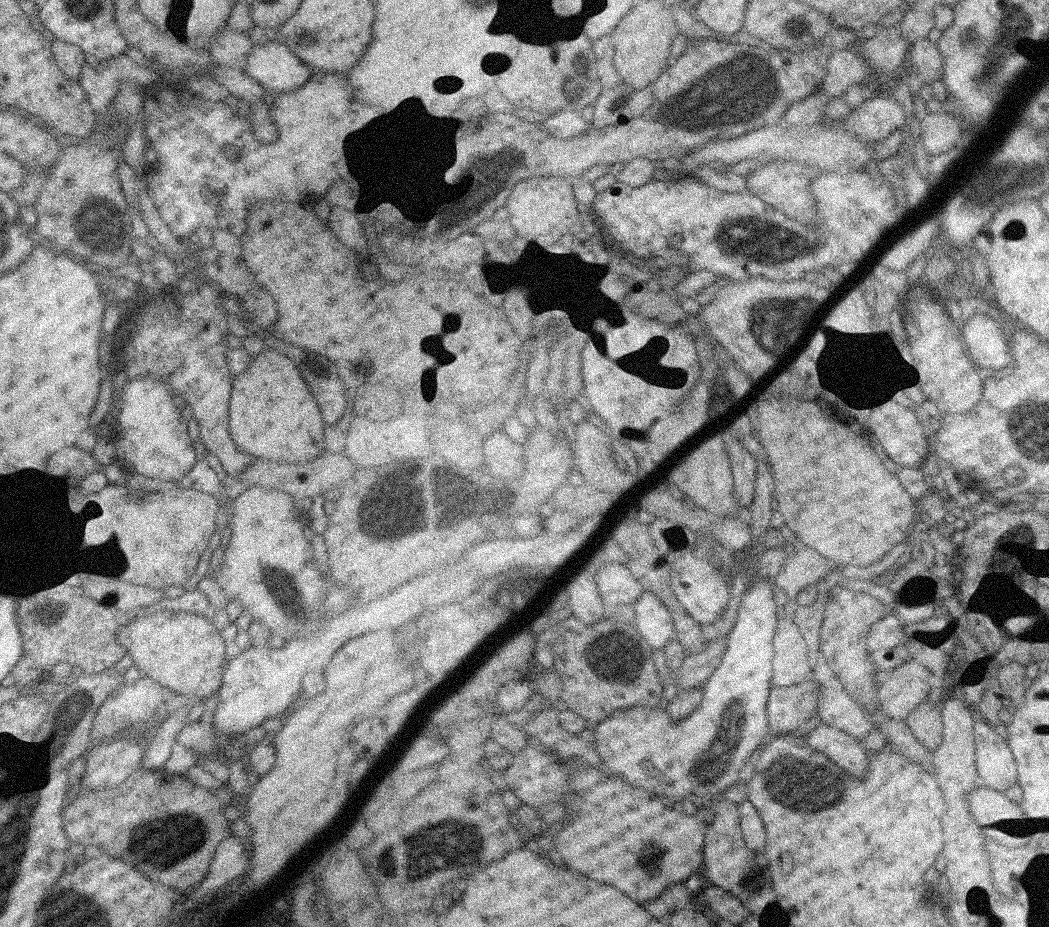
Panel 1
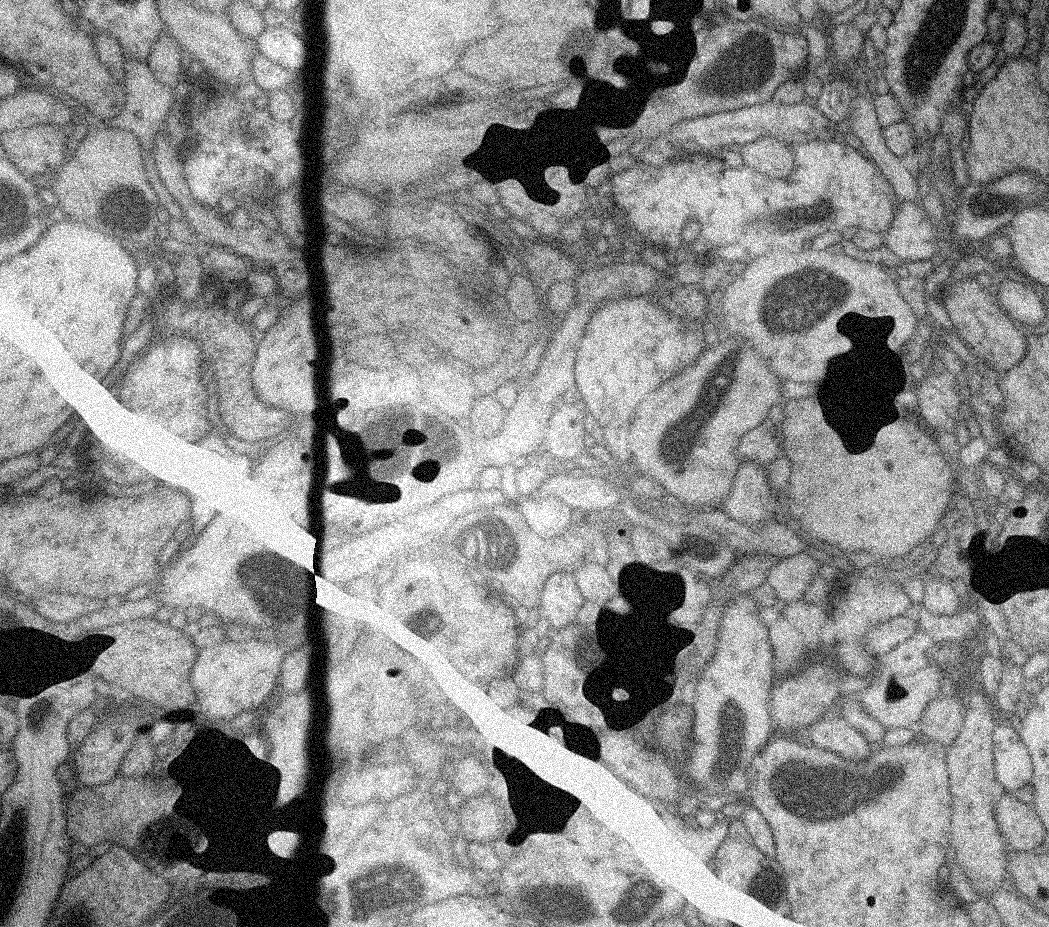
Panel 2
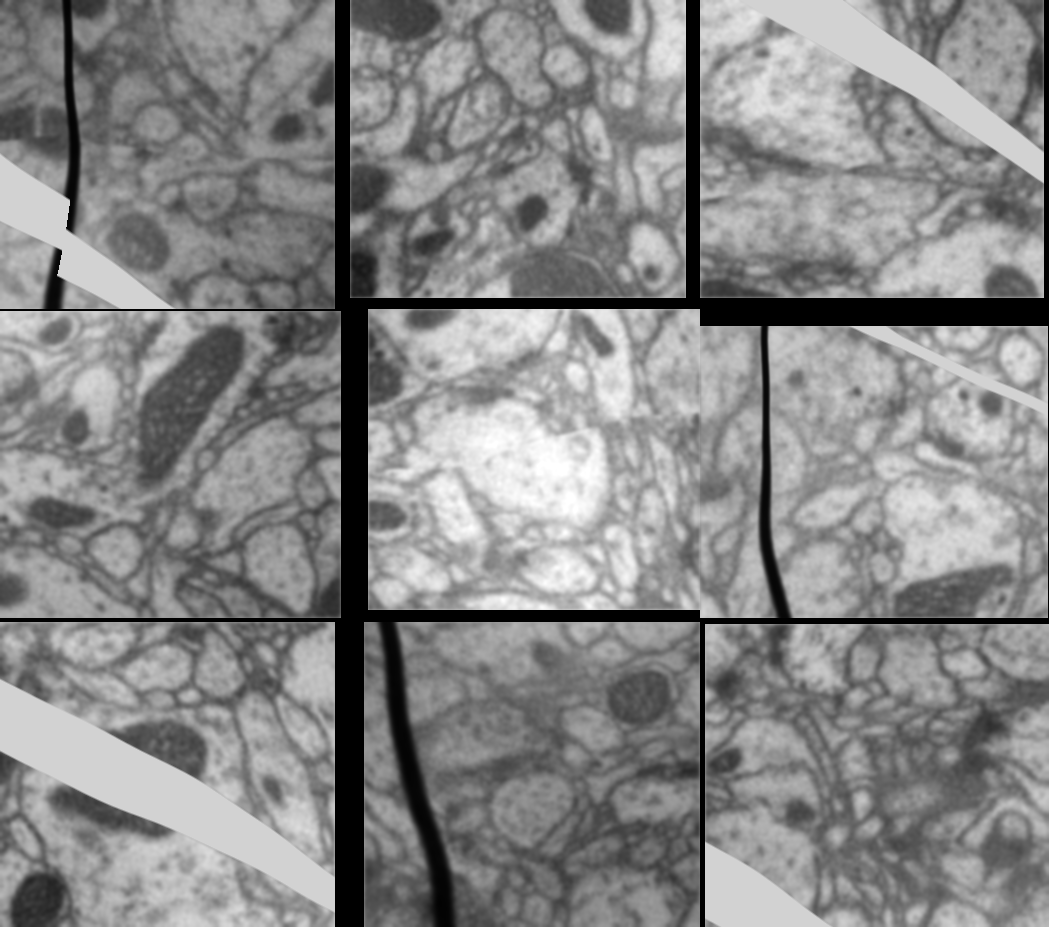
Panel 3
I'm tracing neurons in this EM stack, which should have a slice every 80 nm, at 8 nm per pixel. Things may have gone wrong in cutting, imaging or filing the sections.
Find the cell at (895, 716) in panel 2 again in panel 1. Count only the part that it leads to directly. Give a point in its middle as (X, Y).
(900, 693)

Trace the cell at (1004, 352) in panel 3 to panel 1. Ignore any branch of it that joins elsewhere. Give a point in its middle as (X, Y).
(655, 621)

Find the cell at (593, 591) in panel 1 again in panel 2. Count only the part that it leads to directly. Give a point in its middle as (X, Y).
(562, 598)

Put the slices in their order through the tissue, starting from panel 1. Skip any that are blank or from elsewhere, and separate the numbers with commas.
1, 2, 3

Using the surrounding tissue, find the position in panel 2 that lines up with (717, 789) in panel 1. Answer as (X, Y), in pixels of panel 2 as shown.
(729, 802)

